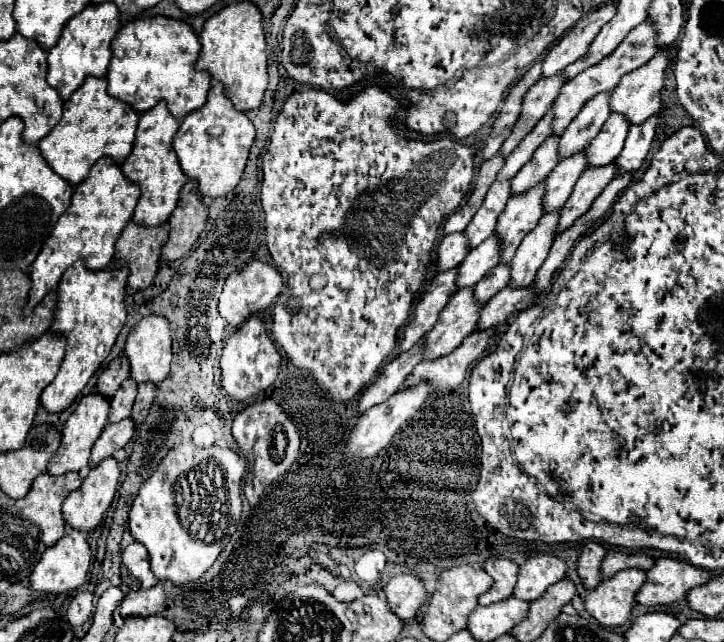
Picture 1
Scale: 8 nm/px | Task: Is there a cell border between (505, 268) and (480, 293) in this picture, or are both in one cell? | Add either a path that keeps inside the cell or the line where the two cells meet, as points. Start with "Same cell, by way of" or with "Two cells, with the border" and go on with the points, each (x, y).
Same cell, by way of (496, 283)

